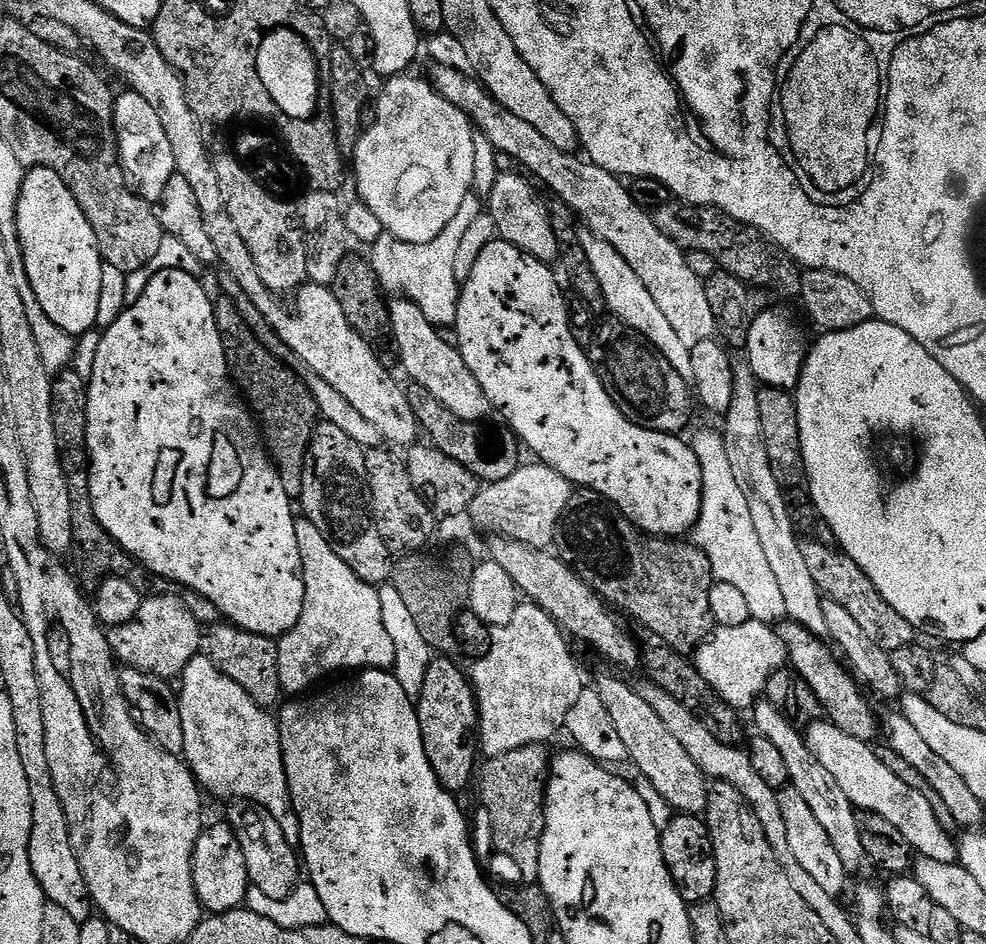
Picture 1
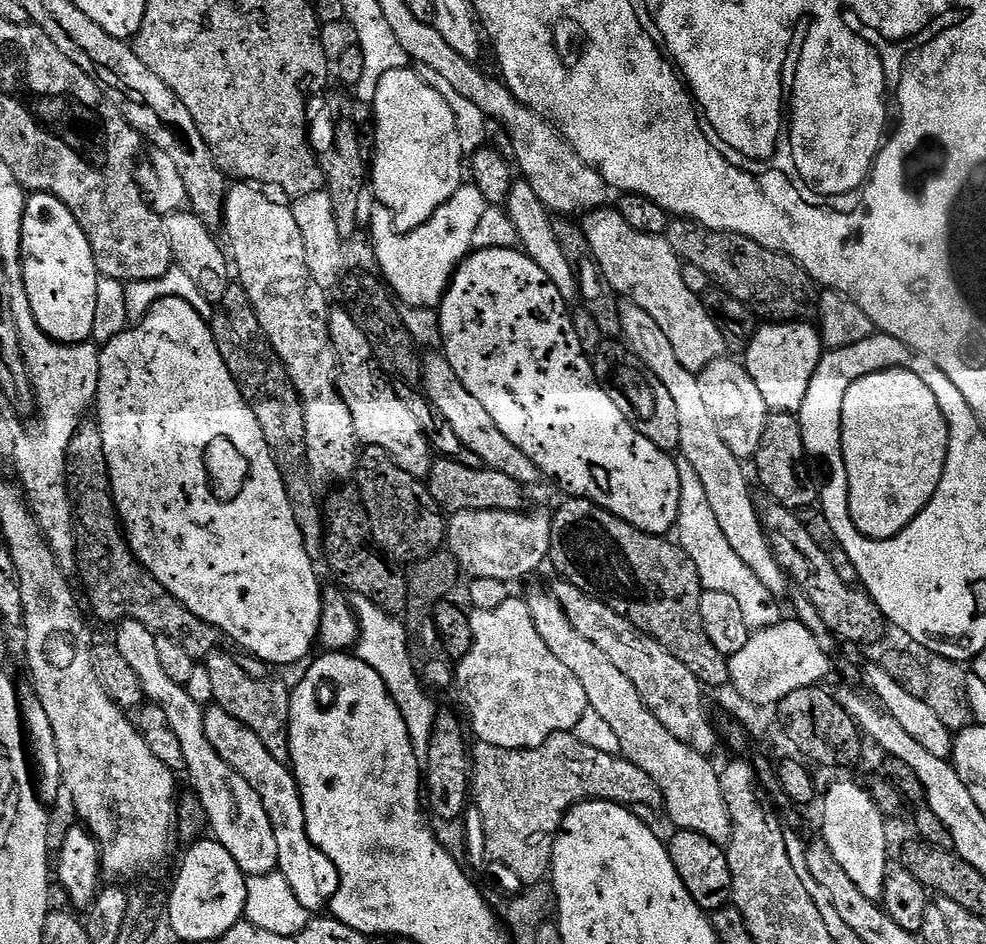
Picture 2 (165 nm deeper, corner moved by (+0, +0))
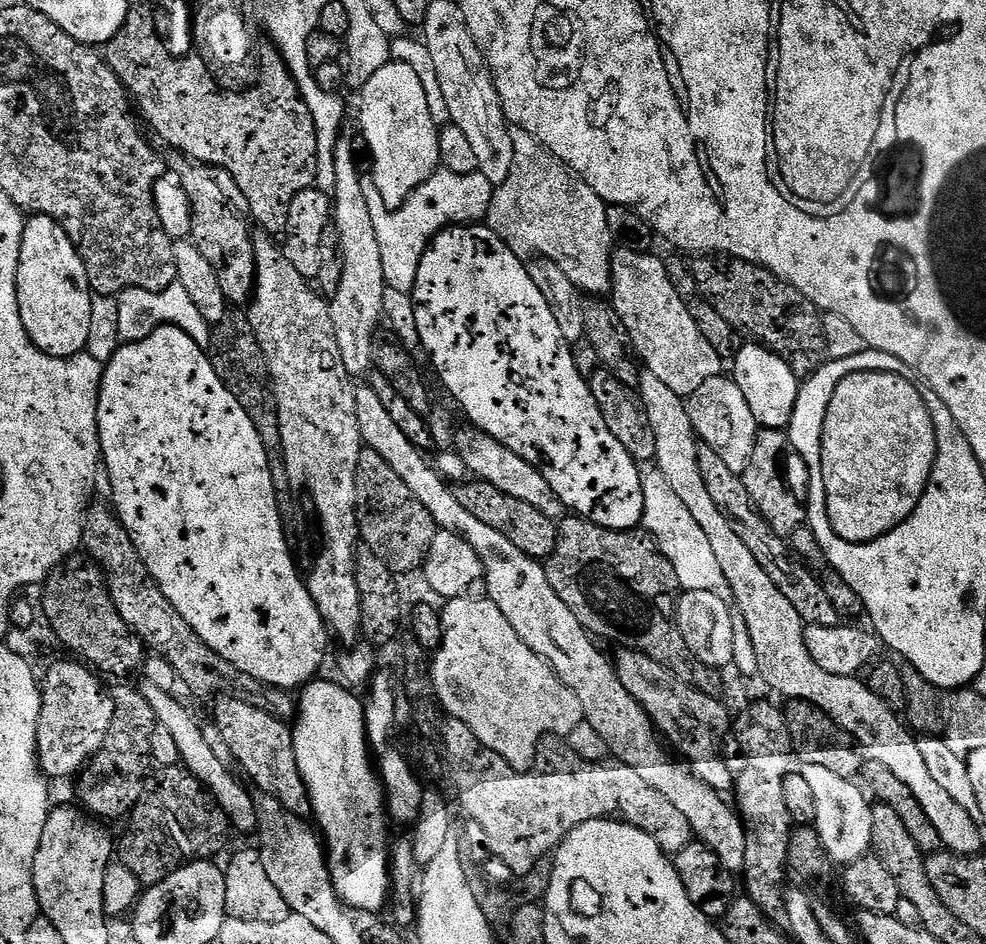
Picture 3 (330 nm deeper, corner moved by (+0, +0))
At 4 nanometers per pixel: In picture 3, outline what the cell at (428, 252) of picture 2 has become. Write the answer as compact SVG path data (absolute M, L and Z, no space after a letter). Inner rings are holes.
M437 170L432 173L432 177L424 184L419 184L412 191L412 195L405 200L401 208L391 209L383 206L376 206L372 209L372 217L375 220L378 242L382 250L382 266L384 267L385 285L394 290L411 293L416 286L416 275L420 260L424 256L425 250L431 244L432 239L445 228L453 226L467 226L483 221L490 209L494 185L490 178L486 178L479 170L470 174L454 173L447 170Z

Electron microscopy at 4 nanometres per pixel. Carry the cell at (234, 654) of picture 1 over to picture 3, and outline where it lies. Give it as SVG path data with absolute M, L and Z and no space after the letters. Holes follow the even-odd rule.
M224 694L219 697L216 704L216 728L220 731L220 736L232 747L232 752L236 755L236 760L248 771L249 776L256 782L256 788L267 792L278 802L282 802L283 808L296 816L306 818L312 811L312 801L308 797L308 786L304 781L303 774L299 770L298 758L294 750L292 741L293 729L288 728L276 716L271 716L264 708L259 708L256 704L251 704L248 700L239 700L236 696Z

